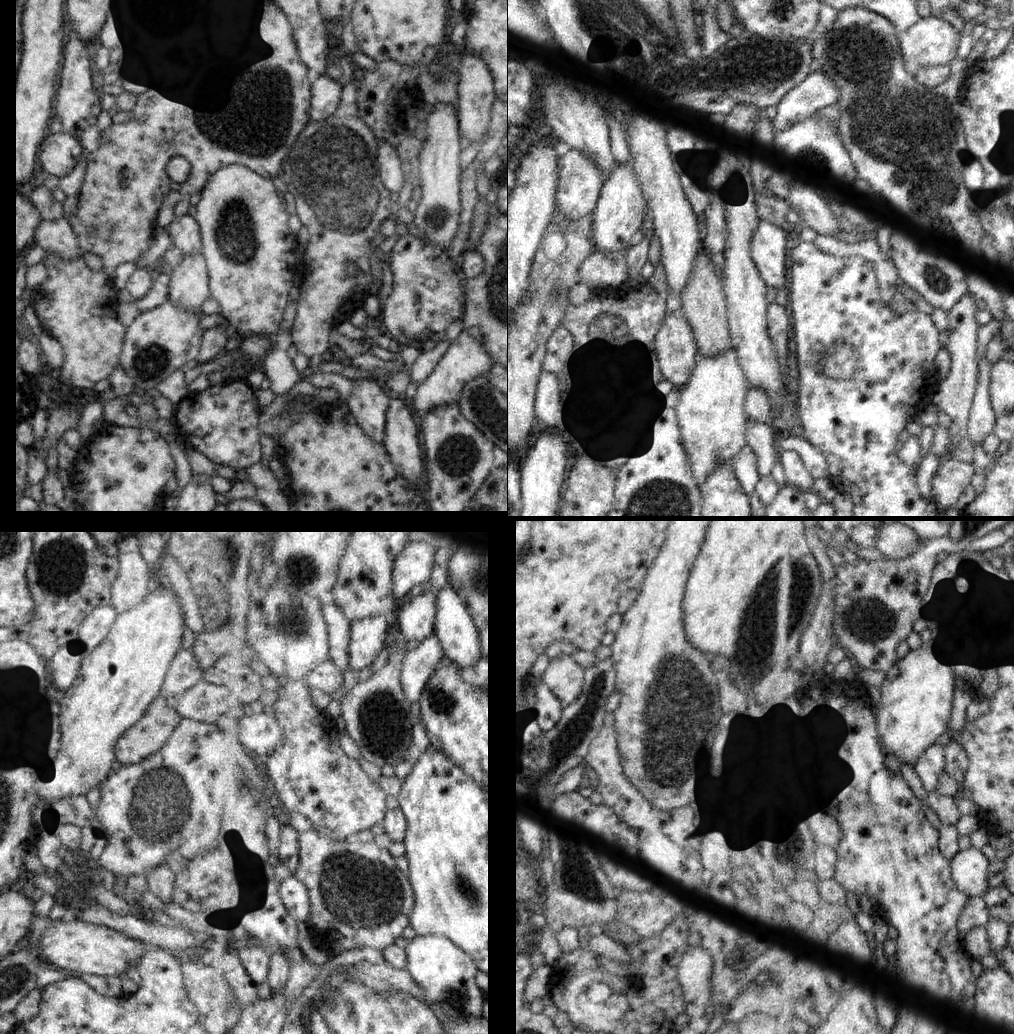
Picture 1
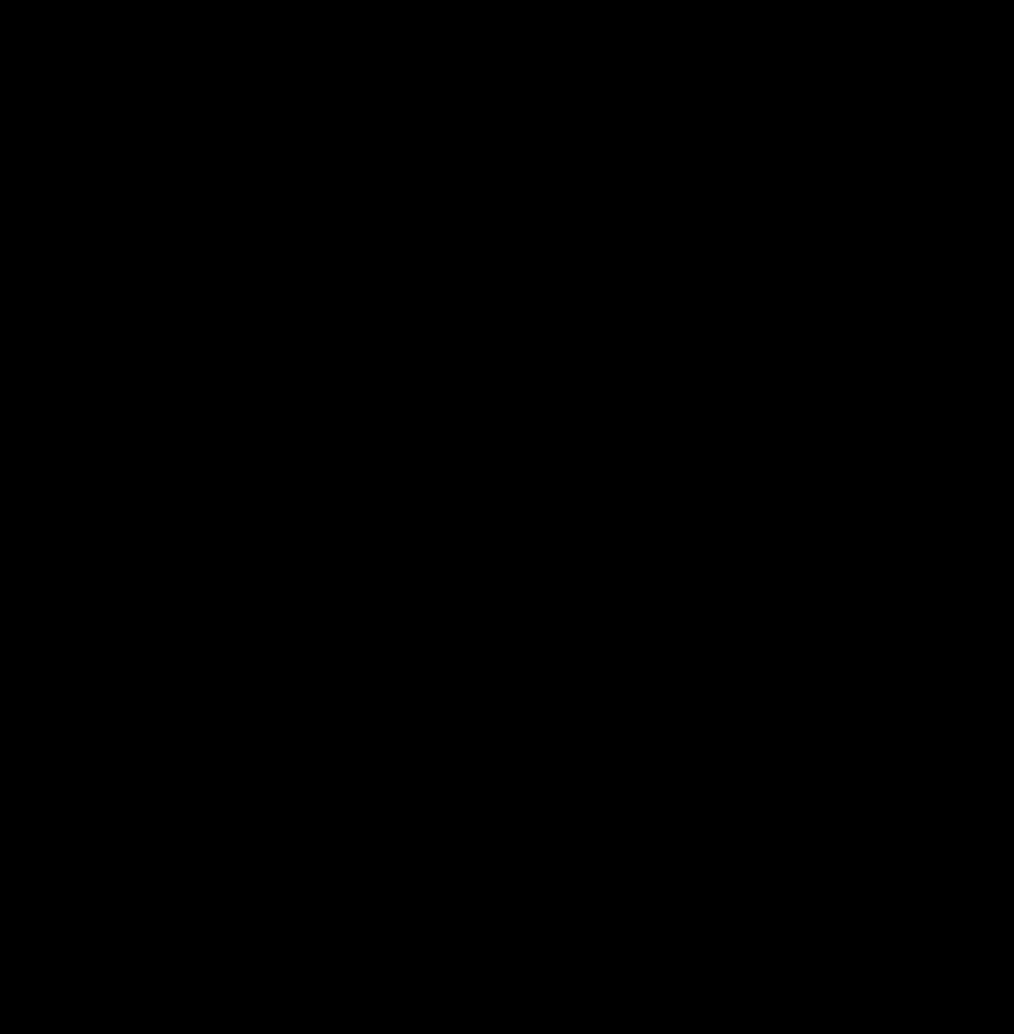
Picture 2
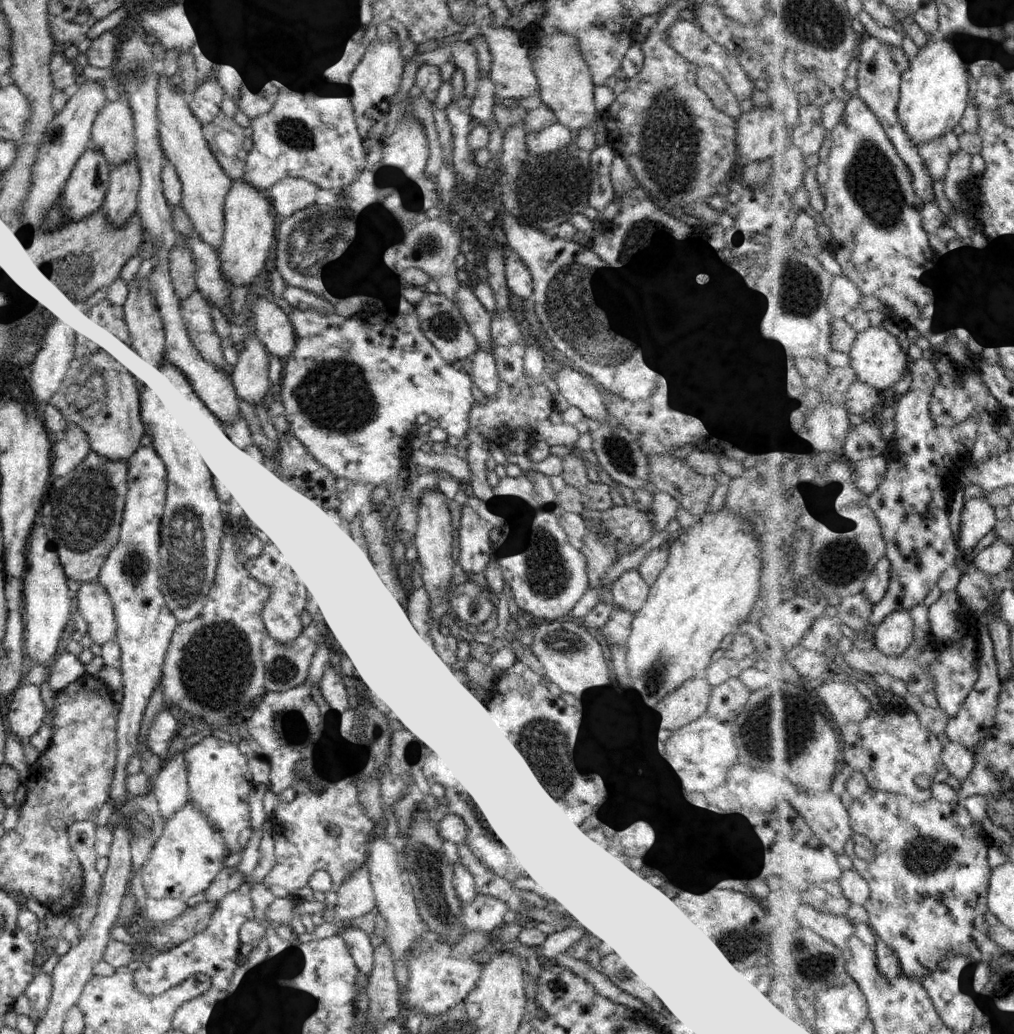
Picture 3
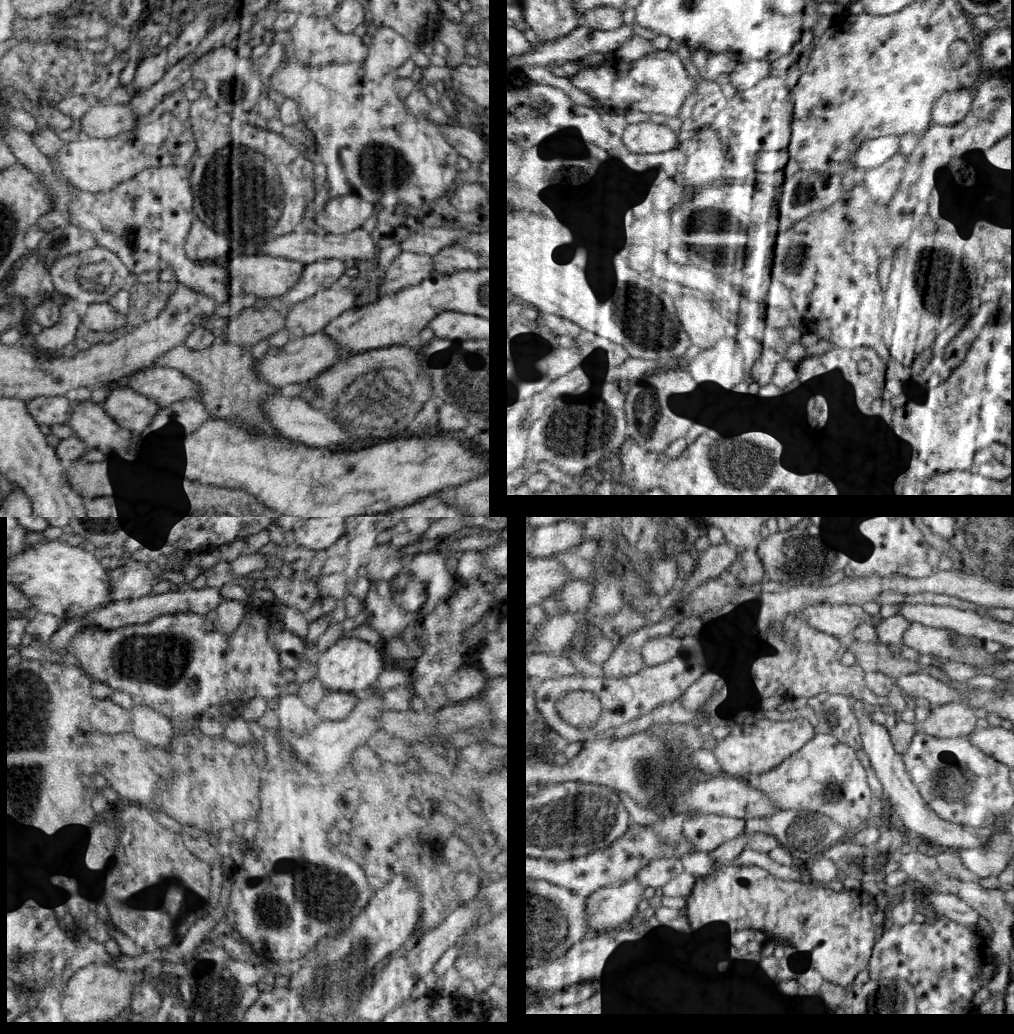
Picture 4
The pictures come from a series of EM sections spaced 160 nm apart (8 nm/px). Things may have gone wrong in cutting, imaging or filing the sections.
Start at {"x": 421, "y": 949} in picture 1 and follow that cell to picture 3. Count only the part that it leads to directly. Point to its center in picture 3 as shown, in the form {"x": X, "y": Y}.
{"x": 1013, "y": 896}

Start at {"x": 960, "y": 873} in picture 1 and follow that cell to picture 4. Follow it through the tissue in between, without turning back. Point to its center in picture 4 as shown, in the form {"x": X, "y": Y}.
{"x": 320, "y": 532}

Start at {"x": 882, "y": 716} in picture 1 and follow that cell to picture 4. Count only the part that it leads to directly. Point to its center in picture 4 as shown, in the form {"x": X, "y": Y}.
{"x": 65, "y": 581}

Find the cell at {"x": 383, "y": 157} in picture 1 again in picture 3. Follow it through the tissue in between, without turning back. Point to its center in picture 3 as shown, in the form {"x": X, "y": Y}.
{"x": 332, "y": 688}

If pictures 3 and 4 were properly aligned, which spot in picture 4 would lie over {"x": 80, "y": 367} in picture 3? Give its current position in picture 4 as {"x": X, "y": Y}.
{"x": 357, "y": 408}

